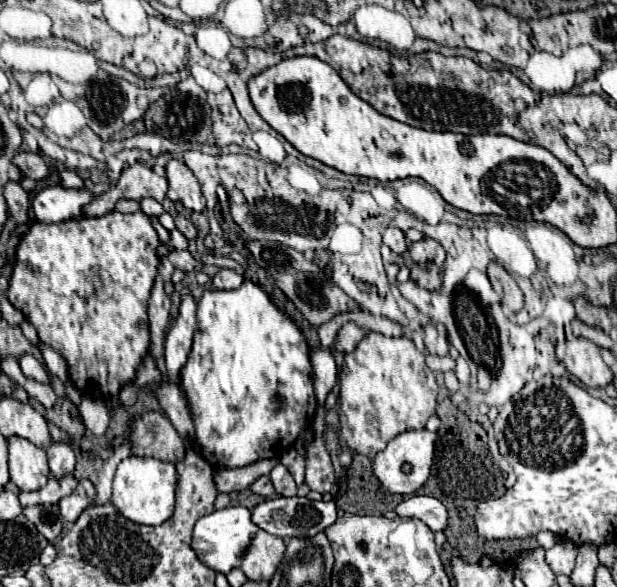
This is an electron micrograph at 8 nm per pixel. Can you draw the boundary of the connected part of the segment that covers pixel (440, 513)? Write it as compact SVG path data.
M413 495L397 505L399 517L417 517L421 519L431 531L443 531L447 527L447 509L445 505L427 495Z

